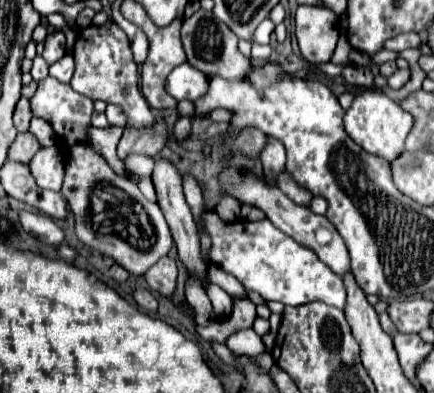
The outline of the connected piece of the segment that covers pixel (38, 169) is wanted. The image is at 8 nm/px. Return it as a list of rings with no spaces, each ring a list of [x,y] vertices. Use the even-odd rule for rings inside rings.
[[[56,146],[42,148],[28,166],[30,166],[30,174],[34,176],[40,188],[60,192],[64,180],[64,158]]]

